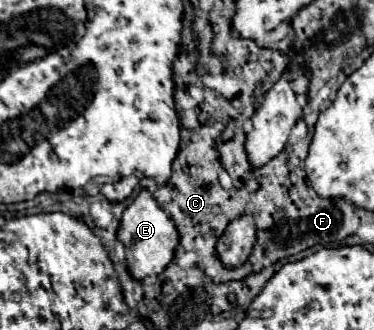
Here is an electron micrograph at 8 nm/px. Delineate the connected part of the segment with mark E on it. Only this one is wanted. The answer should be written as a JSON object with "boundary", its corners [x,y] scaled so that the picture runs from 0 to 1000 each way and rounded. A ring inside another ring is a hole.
{"boundary":[[[380,573],[369,597],[348,615],[348,627],[337,627],[337,639],[326,645],[310,724],[337,755],[332,797],[342,827],[369,852],[401,833],[428,833],[439,809],[465,785],[465,755],[476,742],[476,706],[460,664],[417,621],[417,603],[390,573]]]}

